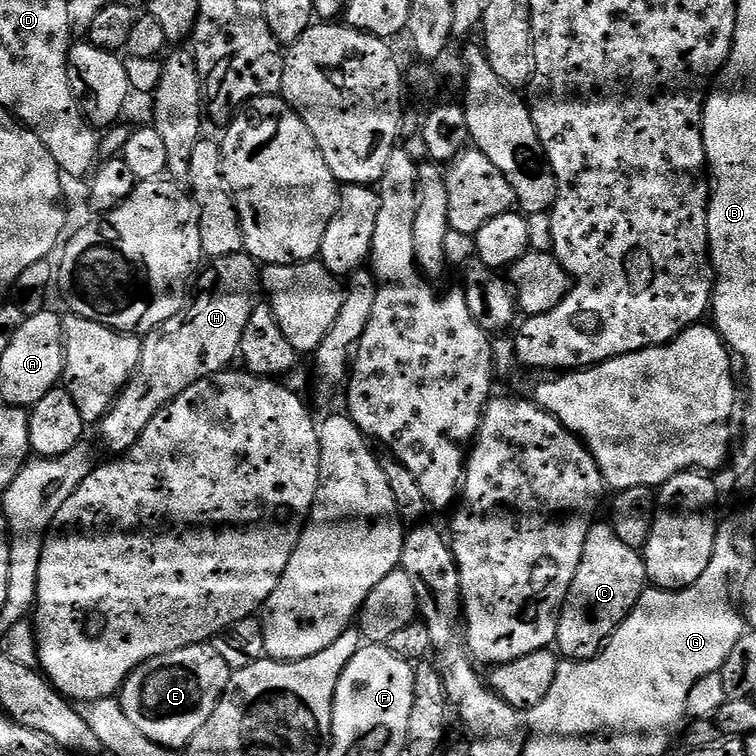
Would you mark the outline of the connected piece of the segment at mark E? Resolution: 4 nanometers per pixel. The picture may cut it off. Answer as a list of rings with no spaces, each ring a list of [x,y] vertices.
[[[211,643],[186,646],[158,658],[150,658],[138,666],[126,678],[118,699],[126,718],[163,748],[183,750],[206,726],[210,714],[218,706],[234,669],[222,659],[222,654],[212,648]]]

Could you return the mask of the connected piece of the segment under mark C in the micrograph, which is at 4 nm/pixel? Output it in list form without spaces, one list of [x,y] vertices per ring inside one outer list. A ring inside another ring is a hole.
[[[593,523],[586,534],[578,574],[574,574],[574,582],[560,607],[560,621],[556,627],[559,655],[569,660],[588,660],[597,656],[615,634],[616,627],[634,610],[647,584],[643,555],[626,546],[626,542],[614,534],[611,523]]]

